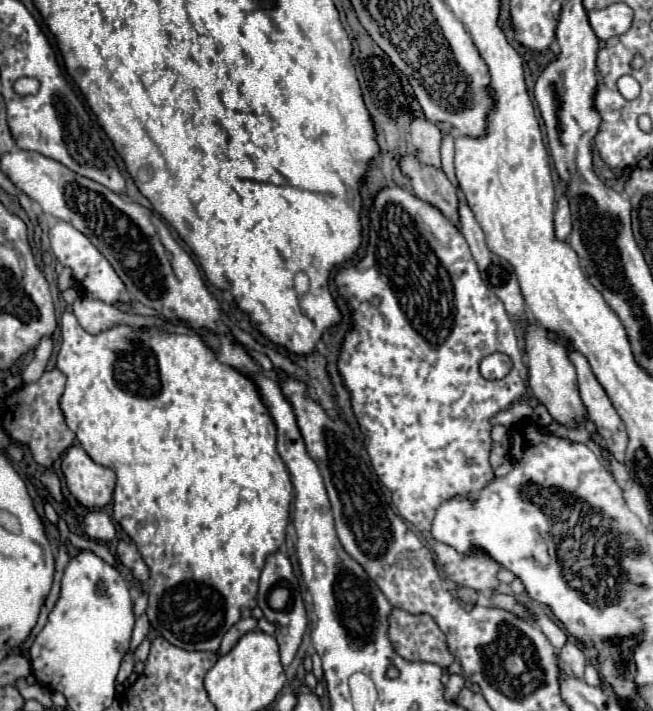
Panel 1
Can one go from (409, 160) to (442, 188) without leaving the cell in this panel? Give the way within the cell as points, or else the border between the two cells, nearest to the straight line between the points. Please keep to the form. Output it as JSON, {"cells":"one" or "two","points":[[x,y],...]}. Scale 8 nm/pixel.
{"cells":"one","points":[[426,176]]}

